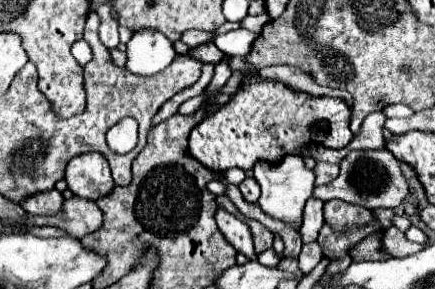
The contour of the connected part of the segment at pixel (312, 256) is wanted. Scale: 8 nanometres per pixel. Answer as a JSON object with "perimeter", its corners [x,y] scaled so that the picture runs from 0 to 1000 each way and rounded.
{"perimeter":[[[717,834],[717,841],[699,841],[694,848],[694,869],[690,869],[690,882],[685,882],[685,903],[690,903],[690,938],[694,945],[713,945],[736,903],[740,903],[740,862],[736,862],[736,848],[726,841],[726,834]]]}

